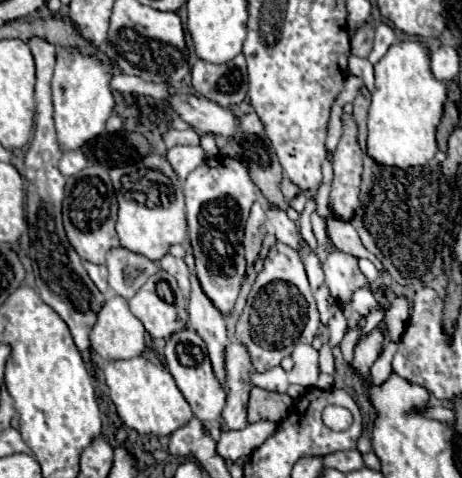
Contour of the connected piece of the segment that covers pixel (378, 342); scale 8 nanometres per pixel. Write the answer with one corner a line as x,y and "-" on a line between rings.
375,329
367,339
359,341
355,345
355,357
353,357
353,365
355,369
361,373
361,379
367,379
369,367
373,365
373,361
379,357
381,353
381,345
383,345
383,333
379,329

